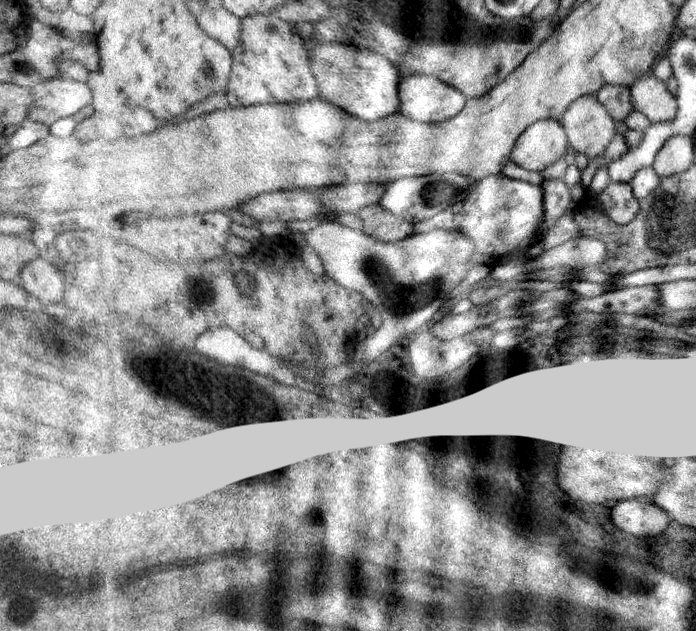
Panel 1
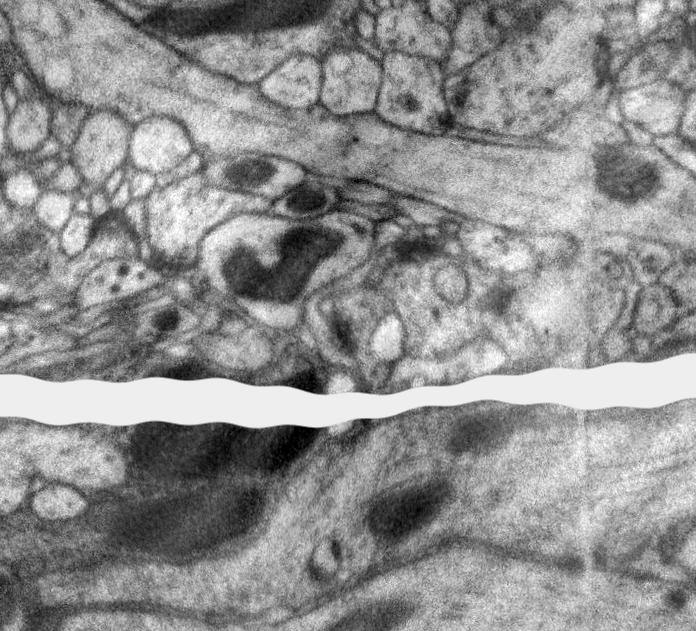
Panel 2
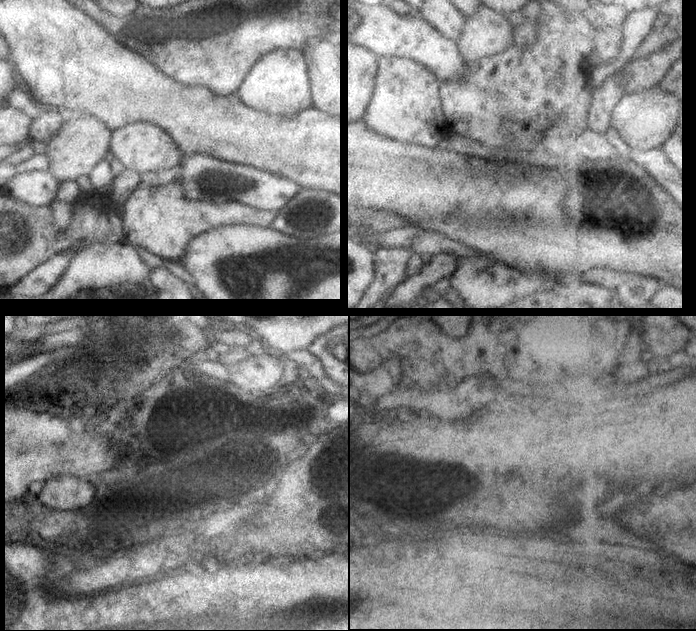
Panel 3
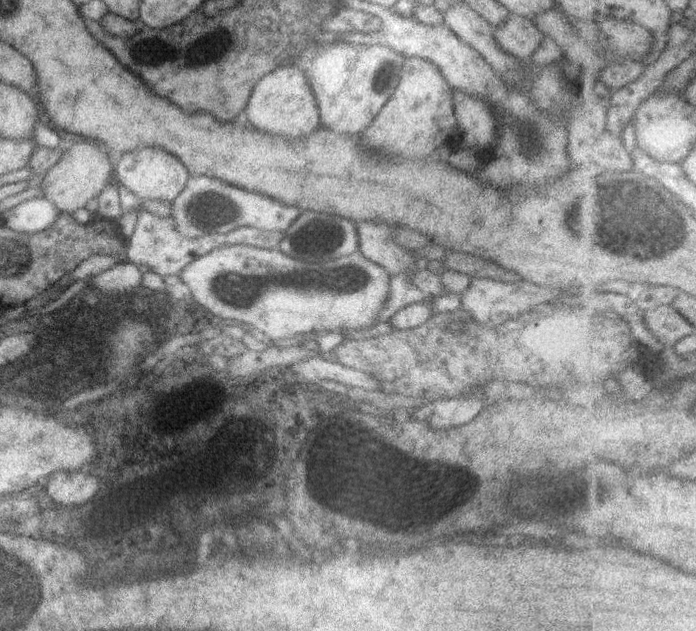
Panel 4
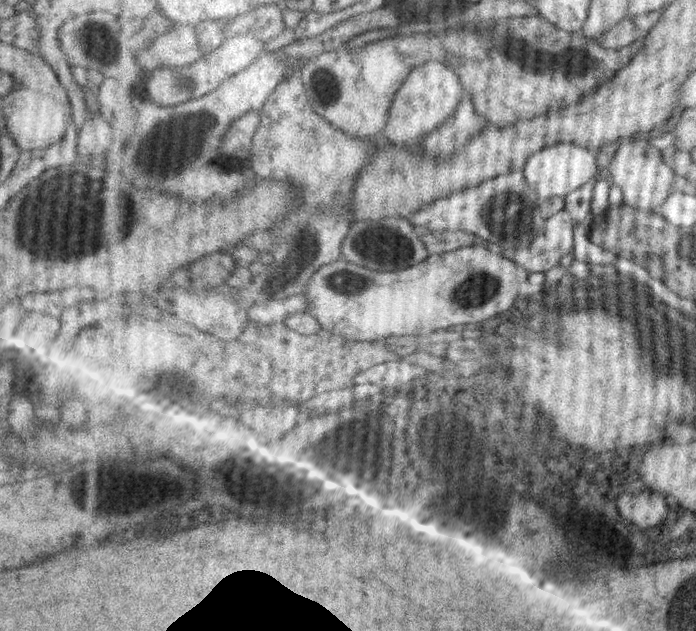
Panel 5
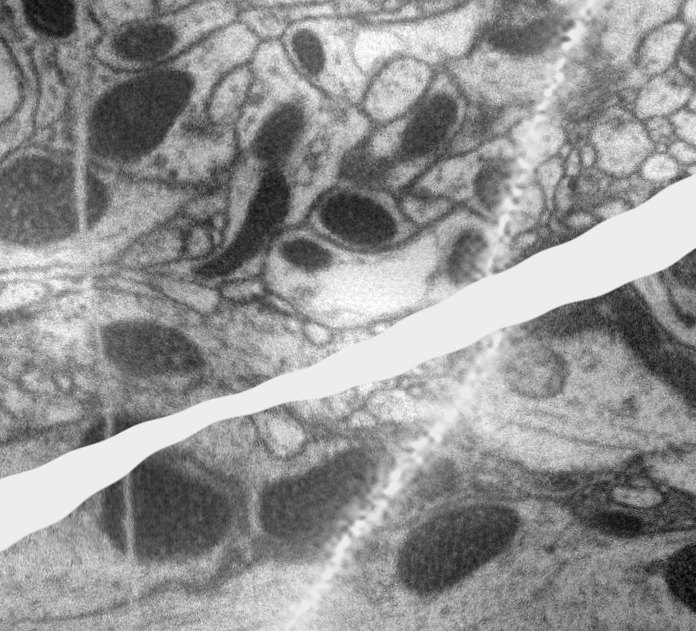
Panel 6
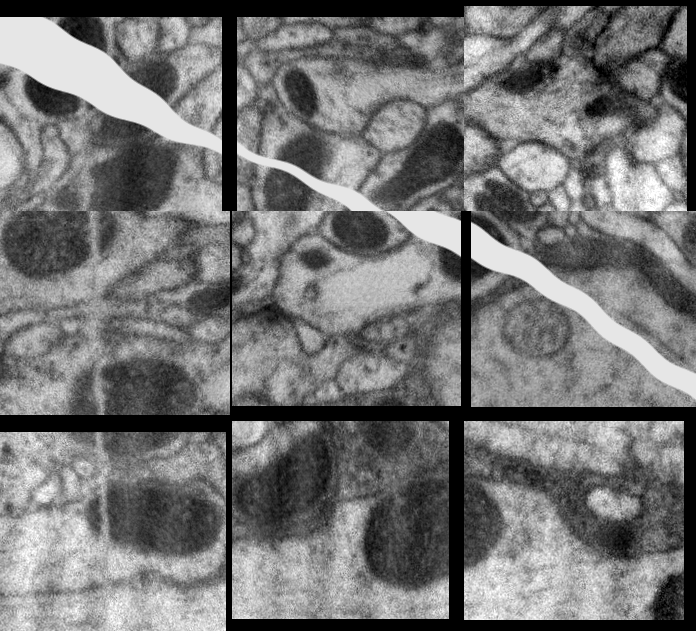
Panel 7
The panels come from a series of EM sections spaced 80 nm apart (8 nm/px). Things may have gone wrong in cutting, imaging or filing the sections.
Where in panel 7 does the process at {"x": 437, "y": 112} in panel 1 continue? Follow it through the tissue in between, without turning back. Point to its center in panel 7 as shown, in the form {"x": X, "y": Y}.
{"x": 395, "y": 127}

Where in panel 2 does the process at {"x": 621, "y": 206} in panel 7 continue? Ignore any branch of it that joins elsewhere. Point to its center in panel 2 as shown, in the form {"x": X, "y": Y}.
{"x": 103, "y": 144}

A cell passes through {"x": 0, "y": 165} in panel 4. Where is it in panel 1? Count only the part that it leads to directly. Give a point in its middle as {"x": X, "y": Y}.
{"x": 649, "y": 95}

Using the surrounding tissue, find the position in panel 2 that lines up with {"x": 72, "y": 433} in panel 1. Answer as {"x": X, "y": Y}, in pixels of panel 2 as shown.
{"x": 627, "y": 488}

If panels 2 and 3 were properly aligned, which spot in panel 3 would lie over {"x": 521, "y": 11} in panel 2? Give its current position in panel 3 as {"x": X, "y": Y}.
{"x": 513, "y": 11}

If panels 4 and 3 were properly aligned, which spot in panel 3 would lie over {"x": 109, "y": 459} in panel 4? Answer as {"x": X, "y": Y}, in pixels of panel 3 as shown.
{"x": 108, "y": 469}

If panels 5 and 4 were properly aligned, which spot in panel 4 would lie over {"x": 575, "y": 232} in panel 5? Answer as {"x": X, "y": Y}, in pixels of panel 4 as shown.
{"x": 131, "y": 237}

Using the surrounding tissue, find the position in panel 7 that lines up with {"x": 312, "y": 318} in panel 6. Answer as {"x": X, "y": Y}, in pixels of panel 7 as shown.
{"x": 312, "y": 324}

